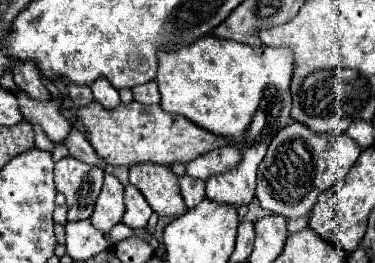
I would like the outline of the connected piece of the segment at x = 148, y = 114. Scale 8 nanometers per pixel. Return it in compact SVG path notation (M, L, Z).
M89 102L87 106L73 106L77 120L87 130L87 140L95 148L97 156L113 166L133 166L139 162L153 164L173 164L193 160L213 148L225 146L227 140L213 136L211 132L197 128L193 122L185 120L179 114L165 112L159 104L121 104L119 108L105 110L99 102Z

